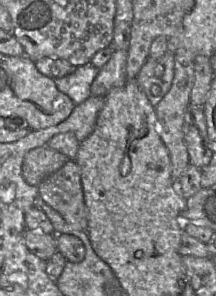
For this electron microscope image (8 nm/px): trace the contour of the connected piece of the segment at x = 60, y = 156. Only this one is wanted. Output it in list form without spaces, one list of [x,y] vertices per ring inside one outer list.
[[[45,144],[26,153],[22,164],[22,174],[28,184],[39,186],[46,177],[68,161],[66,155]]]

